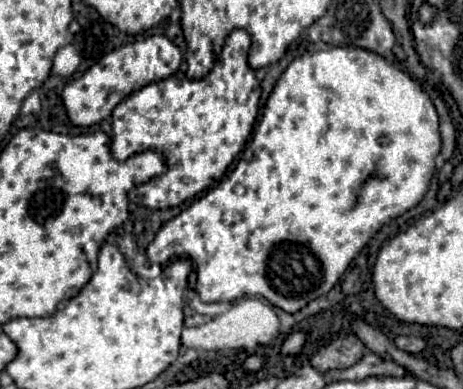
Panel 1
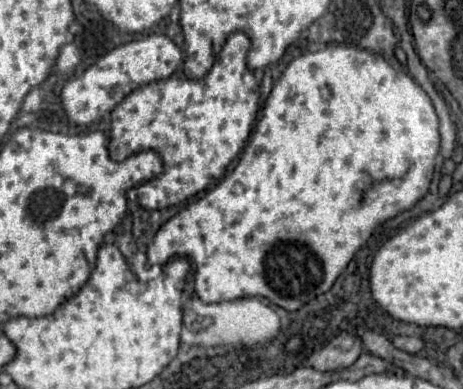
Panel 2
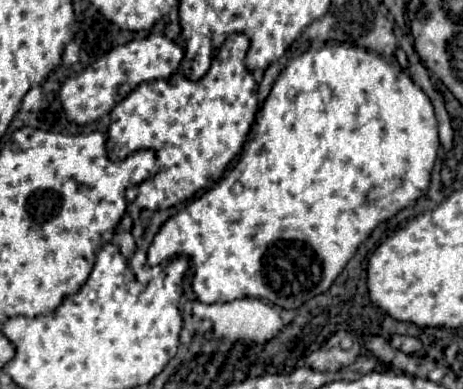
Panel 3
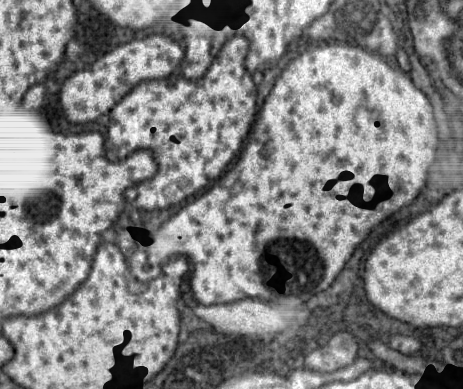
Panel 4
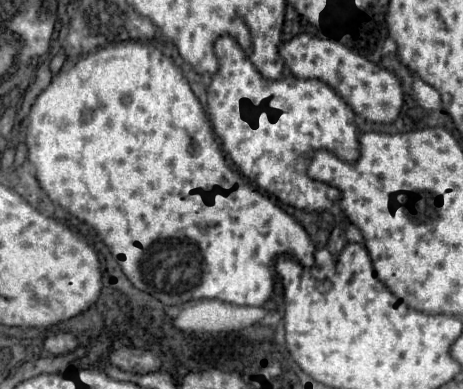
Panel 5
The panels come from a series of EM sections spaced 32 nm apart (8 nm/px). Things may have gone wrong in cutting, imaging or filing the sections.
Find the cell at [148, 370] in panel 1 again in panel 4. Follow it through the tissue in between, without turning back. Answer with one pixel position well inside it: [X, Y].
[110, 336]

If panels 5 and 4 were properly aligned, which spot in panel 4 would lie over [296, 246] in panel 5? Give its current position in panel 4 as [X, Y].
[166, 246]

